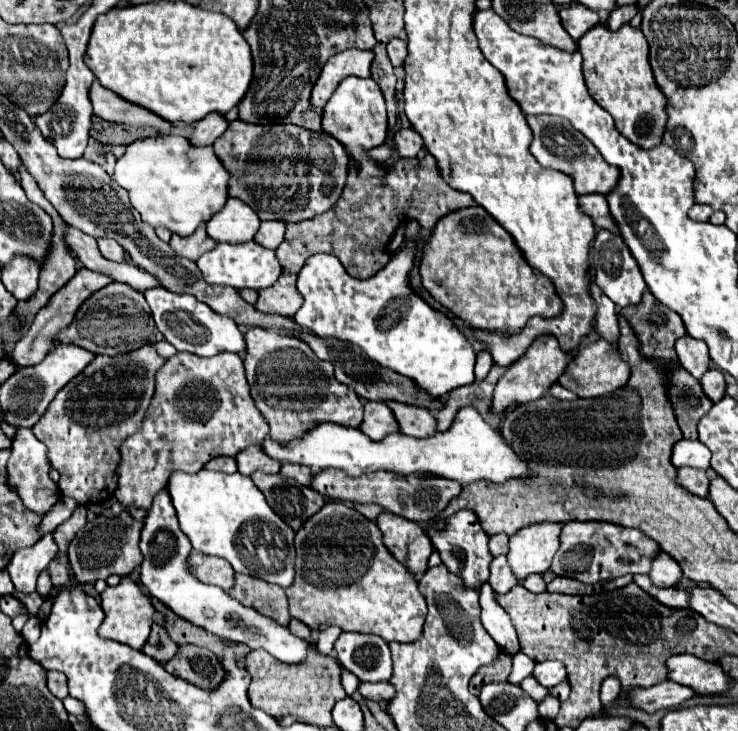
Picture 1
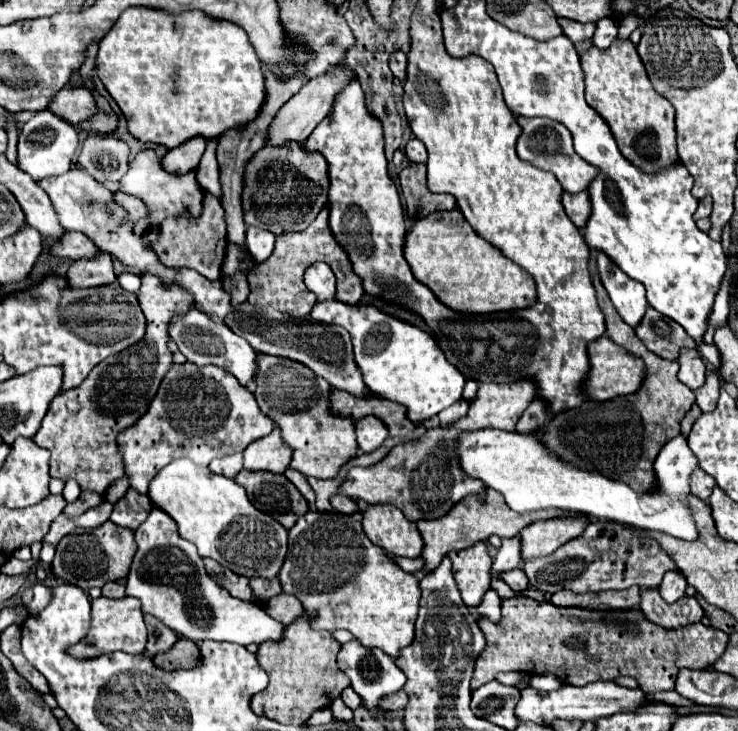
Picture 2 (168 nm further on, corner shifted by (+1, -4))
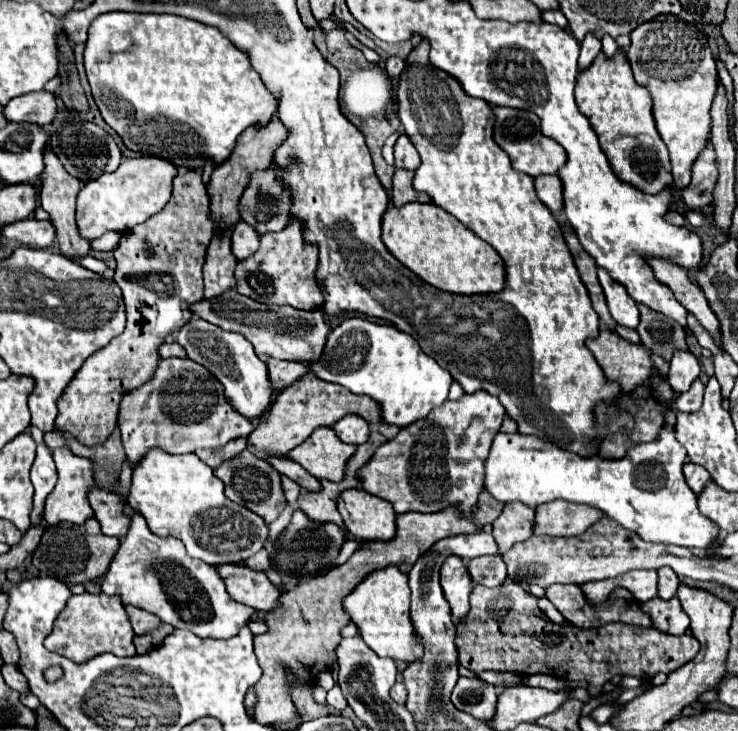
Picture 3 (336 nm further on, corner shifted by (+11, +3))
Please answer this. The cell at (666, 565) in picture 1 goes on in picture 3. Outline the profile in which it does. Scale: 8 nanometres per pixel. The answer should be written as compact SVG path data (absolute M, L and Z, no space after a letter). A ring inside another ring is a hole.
M663 566L657 572L659 572L659 598L671 600L677 594L679 578L677 578L677 574L673 574L673 570L669 570L669 566Z

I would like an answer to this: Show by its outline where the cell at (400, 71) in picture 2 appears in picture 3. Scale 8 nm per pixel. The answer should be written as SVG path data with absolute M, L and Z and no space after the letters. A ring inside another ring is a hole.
M391 56L391 58L387 58L387 62L385 62L385 72L387 72L391 78L399 78L399 74L401 74L403 68L405 68L405 62L403 62L399 56Z

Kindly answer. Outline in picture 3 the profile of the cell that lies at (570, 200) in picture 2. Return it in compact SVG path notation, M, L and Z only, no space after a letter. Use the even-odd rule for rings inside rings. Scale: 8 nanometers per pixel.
M543 174L541 178L535 178L535 192L537 192L537 198L551 212L559 212L563 208L561 180L557 178L557 174Z

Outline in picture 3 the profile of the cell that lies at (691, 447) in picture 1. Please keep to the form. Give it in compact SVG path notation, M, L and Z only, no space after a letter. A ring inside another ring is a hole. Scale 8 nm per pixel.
M663 428L661 438L637 444L627 450L627 454L619 460L607 458L581 458L569 450L559 448L553 442L541 440L537 436L521 436L521 434L497 434L491 446L491 454L485 462L485 490L499 502L525 502L527 506L535 508L543 502L551 502L555 498L563 498L569 502L589 504L603 510L609 518L617 520L627 530L633 530L639 538L653 544L675 544L685 548L707 548L719 538L719 526L705 518L697 510L697 496L687 486L683 478L683 464L687 458L687 450L675 440L673 430Z

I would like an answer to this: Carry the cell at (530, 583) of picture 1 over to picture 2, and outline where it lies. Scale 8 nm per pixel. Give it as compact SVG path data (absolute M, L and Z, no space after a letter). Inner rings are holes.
M521 567L511 569L511 571L503 573L501 577L507 581L507 585L509 585L513 591L525 591L525 589L527 589L527 575L523 573Z

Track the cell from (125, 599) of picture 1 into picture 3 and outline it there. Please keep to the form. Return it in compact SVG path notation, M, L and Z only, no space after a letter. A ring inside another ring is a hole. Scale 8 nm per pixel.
M79 594L71 596L65 610L57 616L57 622L53 624L53 632L45 640L45 648L61 654L77 664L87 662L89 658L111 652L115 656L133 656L133 628L127 618L127 612L117 596L107 594Z

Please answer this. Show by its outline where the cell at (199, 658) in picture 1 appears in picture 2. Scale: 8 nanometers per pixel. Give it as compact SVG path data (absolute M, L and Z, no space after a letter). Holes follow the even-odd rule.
M183 637L167 653L159 653L157 657L153 657L153 663L159 669L175 671L175 669L195 669L197 665L201 665L199 659L201 659L201 653L197 643Z

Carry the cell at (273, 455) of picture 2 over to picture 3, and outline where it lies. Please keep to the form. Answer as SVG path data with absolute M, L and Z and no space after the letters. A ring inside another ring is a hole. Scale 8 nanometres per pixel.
M307 372L305 378L285 386L285 390L279 392L269 414L247 436L247 442L265 454L283 454L285 456L289 450L293 450L295 446L305 442L313 434L315 428L333 426L337 420L341 420L347 414L357 414L357 416L365 418L369 424L381 422L381 410L375 400L353 394L353 392L345 390L343 386L323 382L315 374Z

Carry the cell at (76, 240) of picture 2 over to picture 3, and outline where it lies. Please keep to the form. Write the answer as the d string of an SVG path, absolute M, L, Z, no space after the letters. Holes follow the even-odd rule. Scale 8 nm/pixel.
M27 218L21 222L13 222L1 228L3 238L15 238L17 242L31 248L49 248L55 240L55 228L49 220Z

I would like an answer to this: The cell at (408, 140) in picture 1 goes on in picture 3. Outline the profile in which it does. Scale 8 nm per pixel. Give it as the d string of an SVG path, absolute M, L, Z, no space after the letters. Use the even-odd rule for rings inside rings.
M401 134L395 142L395 168L405 168L405 170L417 170L421 164L419 154L407 134Z

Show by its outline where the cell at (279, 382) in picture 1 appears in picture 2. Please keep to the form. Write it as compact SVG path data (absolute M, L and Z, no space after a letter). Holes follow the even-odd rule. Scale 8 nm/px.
M257 355L255 373L255 399L259 409L273 419L281 429L283 441L291 447L291 469L303 475L313 475L319 479L335 477L339 467L357 453L355 441L355 419L341 417L331 409L333 387L317 377L307 365L299 365L285 357Z

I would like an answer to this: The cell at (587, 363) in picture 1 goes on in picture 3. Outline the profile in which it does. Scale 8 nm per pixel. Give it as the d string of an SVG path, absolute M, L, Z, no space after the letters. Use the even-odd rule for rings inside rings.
M601 326L597 338L587 340L587 348L595 354L605 376L609 380L617 380L623 392L633 392L655 372L655 364L651 360L653 352L649 348L643 344L631 344L605 326Z

